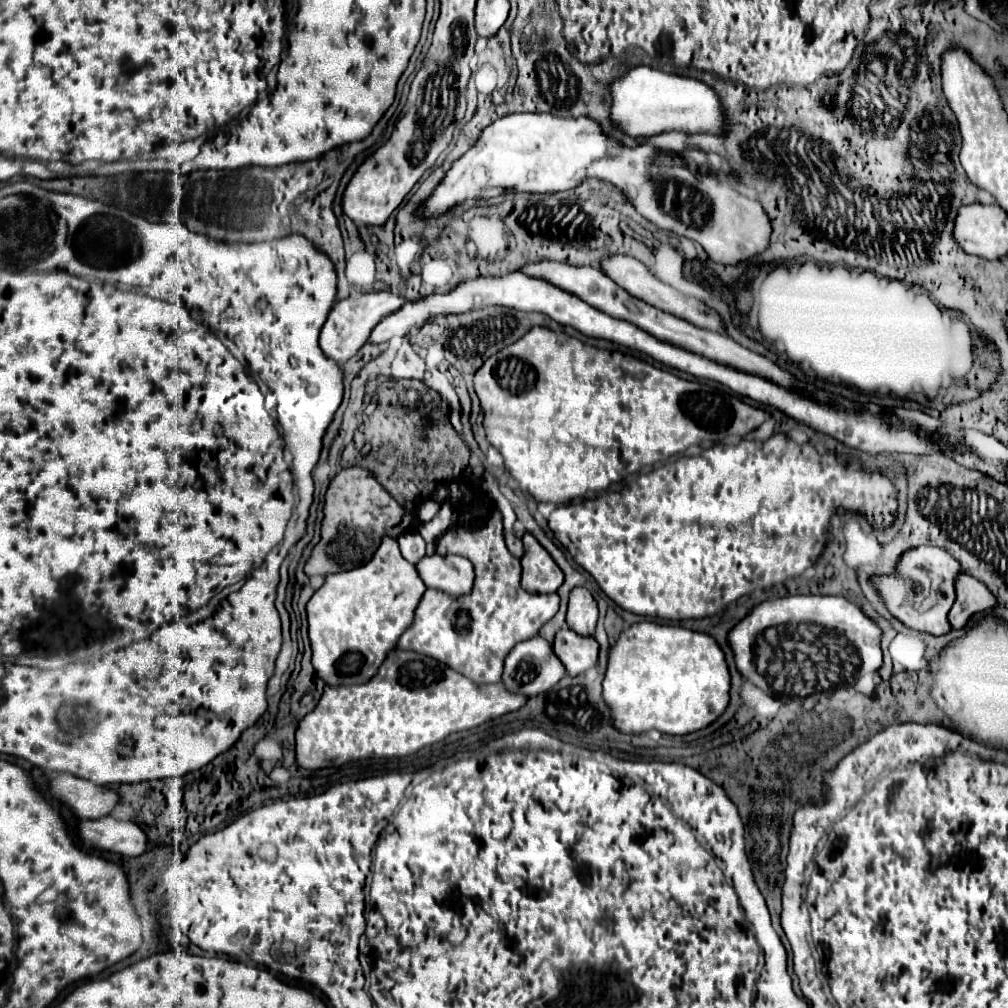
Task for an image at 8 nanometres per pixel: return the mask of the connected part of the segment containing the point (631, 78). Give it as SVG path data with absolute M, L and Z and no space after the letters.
M637 66L611 84L611 96L611 122L633 138L647 138L671 130L685 134L723 132L723 114L717 94L695 78L667 74L649 66Z

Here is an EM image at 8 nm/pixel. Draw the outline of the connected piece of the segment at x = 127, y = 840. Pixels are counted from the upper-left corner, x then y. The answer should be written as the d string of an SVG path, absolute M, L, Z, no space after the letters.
M113 816L79 820L79 836L87 846L97 850L123 856L141 856L147 852L147 834L135 822L119 822Z

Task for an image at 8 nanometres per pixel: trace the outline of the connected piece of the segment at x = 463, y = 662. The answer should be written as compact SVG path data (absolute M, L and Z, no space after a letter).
M485 508L485 514L479 514L471 524L457 522L437 540L437 552L459 554L473 562L473 590L461 598L439 590L427 590L415 612L415 622L399 638L397 648L431 656L481 684L499 682L503 660L509 650L517 642L539 634L539 628L557 614L559 596L529 594L521 588L521 564L505 546L503 516L499 510Z

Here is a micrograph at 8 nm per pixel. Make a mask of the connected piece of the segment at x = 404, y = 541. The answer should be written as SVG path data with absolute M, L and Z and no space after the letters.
M409 530L397 538L401 554L411 564L417 564L425 556L425 540L419 536L417 530Z

